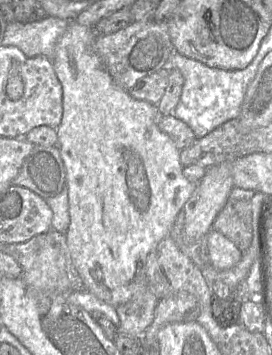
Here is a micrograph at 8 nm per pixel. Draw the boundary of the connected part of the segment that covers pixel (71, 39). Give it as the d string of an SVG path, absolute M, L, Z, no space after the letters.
M71 19L68 21L65 32L61 35L55 46L52 64L58 80L62 86L63 115L56 128L57 147L66 170L66 186L68 188L68 204L70 223L66 231L66 241L72 263L80 275L84 290L92 293L98 299L116 308L128 302L140 290L146 290L147 281L143 274L143 263L161 240L170 236L175 220L186 201L190 198L197 184L190 182L183 174L183 165L180 162L180 150L174 145L170 137L158 127L160 113L157 105L130 96L129 92L117 86L106 70L101 58L97 54L94 43L98 35L94 27L84 26Z

